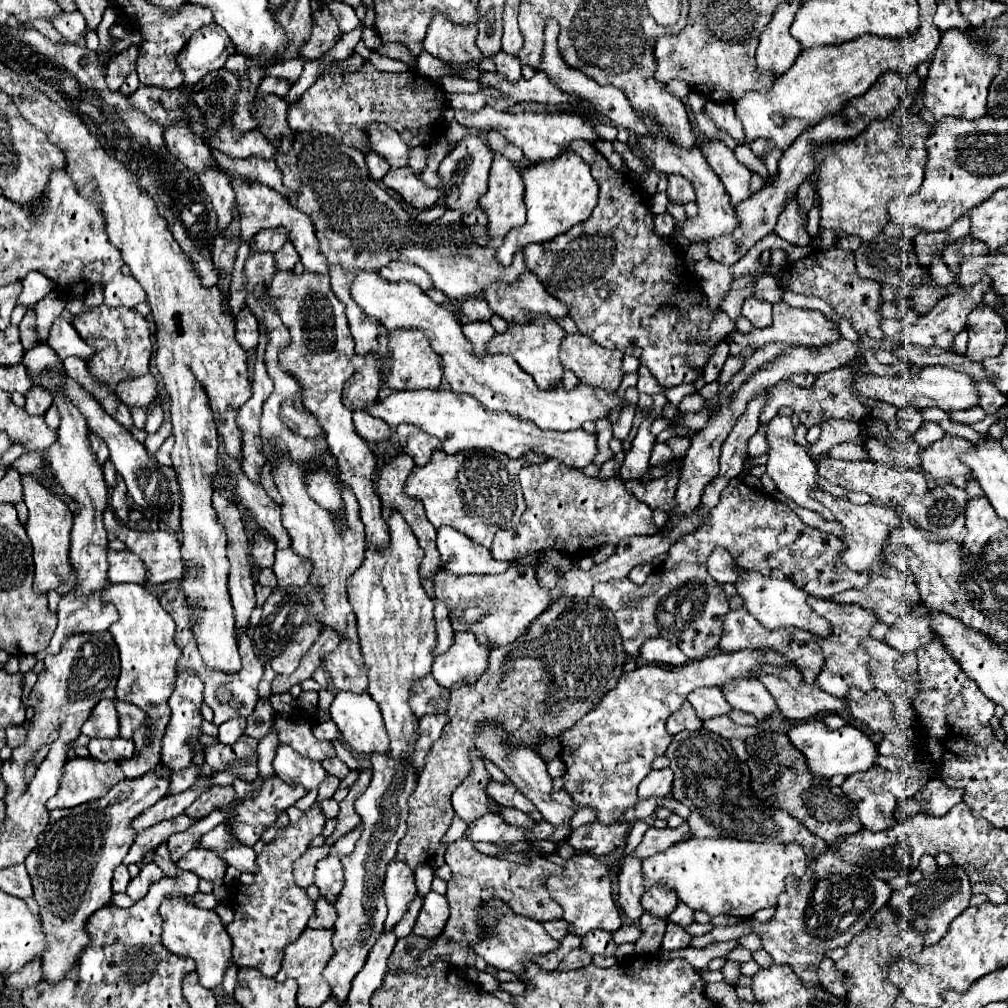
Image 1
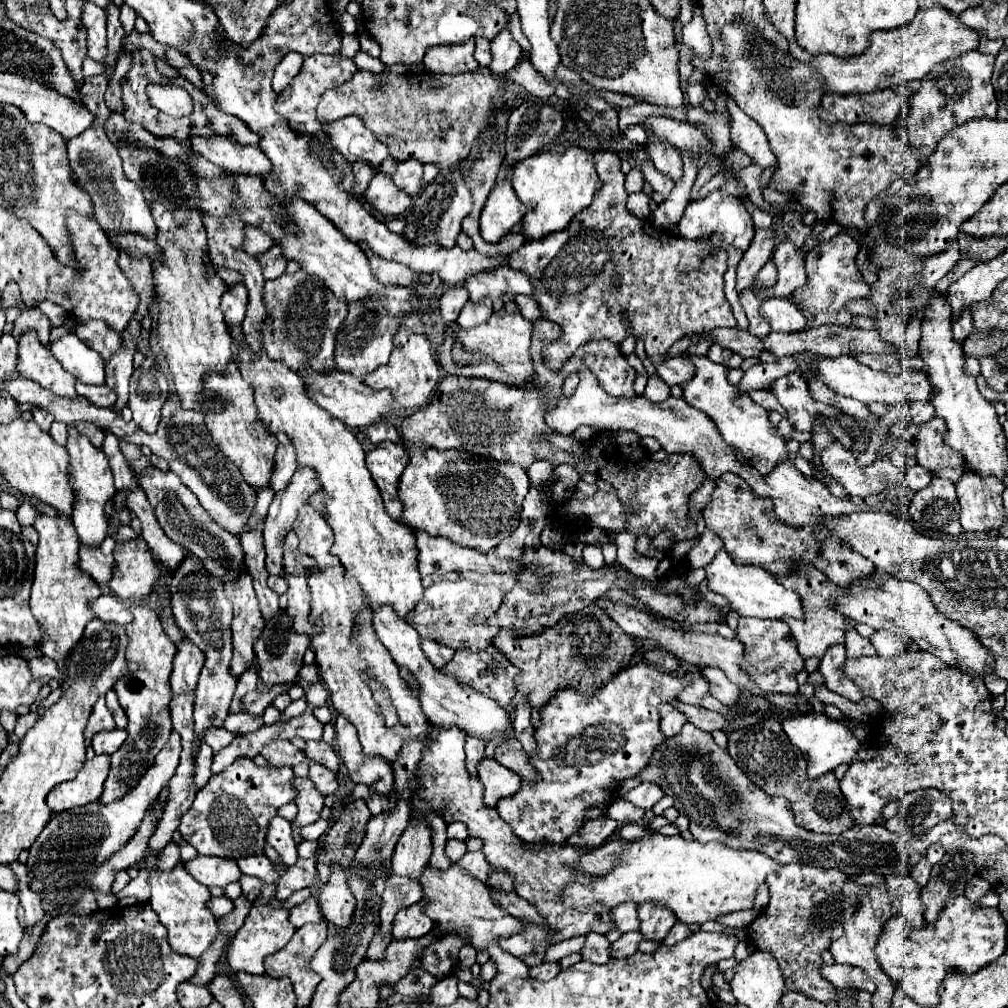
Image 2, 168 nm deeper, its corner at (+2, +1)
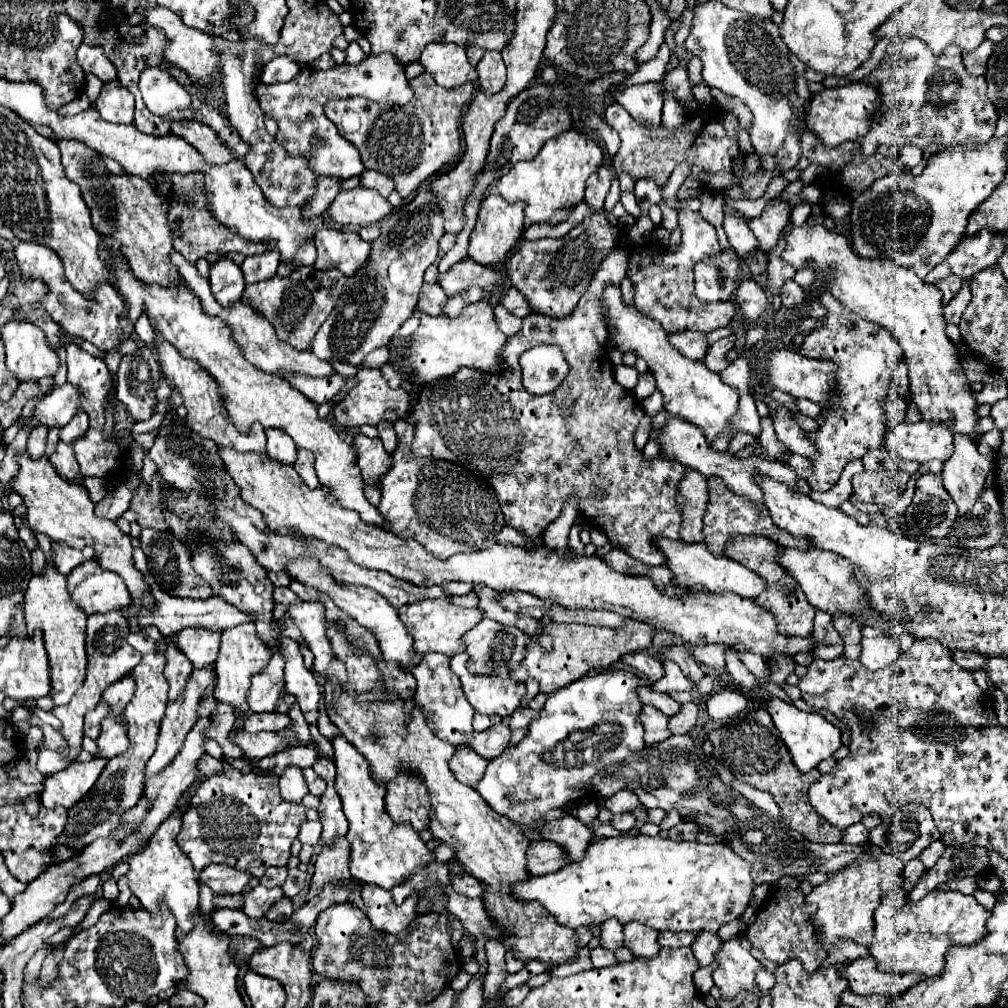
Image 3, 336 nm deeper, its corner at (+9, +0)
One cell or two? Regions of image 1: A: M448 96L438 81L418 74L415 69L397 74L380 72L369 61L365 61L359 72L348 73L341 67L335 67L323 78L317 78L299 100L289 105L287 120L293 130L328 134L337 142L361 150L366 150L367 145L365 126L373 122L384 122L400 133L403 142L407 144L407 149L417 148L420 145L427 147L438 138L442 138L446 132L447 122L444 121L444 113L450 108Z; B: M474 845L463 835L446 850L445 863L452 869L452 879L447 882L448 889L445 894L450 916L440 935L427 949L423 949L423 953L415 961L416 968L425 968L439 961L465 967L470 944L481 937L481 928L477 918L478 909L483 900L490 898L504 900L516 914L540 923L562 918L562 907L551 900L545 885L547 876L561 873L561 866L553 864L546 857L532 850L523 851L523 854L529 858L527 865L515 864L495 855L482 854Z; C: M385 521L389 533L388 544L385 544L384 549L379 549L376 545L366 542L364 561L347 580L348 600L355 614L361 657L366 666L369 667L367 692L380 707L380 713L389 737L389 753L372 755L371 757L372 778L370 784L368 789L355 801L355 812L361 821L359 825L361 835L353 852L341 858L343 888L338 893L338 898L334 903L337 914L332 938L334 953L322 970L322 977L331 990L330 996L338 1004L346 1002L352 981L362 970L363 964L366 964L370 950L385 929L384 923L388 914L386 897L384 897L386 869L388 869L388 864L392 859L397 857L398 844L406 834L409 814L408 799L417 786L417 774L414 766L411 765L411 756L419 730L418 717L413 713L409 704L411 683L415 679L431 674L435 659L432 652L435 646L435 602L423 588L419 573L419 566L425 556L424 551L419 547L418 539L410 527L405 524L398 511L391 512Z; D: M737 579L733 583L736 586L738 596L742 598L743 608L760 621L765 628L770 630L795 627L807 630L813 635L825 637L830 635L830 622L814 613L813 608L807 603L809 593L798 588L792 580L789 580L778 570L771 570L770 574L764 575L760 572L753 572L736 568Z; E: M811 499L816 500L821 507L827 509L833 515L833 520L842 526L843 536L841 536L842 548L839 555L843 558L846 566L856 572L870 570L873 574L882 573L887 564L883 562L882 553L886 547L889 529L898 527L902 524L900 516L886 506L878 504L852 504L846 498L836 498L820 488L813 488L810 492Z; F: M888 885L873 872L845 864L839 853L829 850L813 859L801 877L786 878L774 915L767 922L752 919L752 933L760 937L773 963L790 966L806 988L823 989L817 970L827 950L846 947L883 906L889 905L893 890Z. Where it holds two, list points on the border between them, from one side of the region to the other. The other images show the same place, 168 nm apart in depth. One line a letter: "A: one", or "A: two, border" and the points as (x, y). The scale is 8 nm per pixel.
A: one
B: one
C: one
D: one
E: one
F: one

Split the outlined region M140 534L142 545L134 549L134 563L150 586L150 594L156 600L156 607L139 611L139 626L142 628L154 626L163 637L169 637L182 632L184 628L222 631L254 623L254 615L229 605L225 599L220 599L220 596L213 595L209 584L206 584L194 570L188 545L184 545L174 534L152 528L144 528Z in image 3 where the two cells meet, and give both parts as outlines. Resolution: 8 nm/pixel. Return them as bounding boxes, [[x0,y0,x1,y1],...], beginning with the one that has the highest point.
[[140,528,213,599],[134,548,254,637]]

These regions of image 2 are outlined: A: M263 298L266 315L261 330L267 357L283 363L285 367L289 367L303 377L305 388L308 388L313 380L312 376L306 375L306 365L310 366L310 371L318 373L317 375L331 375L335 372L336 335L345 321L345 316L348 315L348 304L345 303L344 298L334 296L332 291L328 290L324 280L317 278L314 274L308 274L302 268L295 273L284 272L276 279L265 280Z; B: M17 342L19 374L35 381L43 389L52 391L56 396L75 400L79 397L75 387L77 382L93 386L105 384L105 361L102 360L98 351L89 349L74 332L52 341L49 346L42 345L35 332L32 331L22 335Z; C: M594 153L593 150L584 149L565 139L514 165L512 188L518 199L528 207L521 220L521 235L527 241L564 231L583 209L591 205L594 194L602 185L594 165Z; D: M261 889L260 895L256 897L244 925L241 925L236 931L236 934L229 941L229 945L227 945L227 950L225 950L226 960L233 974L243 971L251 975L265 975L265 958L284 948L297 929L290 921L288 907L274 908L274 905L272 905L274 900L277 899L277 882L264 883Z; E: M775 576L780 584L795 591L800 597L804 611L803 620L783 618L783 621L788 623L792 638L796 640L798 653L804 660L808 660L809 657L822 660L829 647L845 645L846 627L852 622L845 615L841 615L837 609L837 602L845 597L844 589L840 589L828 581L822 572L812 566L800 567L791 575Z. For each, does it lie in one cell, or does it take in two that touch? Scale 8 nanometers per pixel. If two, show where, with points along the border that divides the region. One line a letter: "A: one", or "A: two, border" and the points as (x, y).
A: one
B: two, border (49, 346), (49, 351), (77, 381)
C: one
D: one
E: one

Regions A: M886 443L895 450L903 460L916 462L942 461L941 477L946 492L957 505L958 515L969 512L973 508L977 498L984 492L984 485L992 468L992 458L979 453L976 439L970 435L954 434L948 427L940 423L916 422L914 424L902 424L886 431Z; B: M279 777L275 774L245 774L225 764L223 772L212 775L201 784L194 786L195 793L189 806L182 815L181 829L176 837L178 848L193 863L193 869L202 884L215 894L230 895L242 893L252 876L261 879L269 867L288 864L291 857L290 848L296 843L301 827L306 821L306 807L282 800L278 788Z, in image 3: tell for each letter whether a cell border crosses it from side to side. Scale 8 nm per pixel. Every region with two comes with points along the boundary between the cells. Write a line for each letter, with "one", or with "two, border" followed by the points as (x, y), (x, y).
A: two, border (954, 434), (952, 454), (943, 462)
B: two, border (197, 874), (209, 863), (216, 862), (248, 871), (252, 875)

